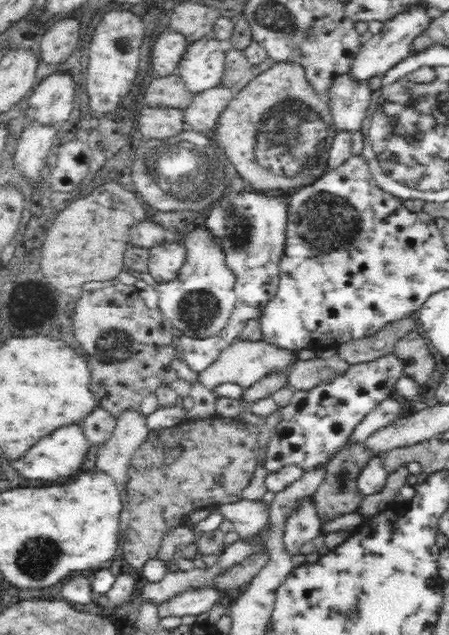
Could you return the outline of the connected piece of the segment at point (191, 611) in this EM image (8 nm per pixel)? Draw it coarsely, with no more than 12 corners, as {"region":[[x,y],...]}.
{"region":[[215,588],[188,590],[156,604],[160,619],[197,616],[221,598]]}

